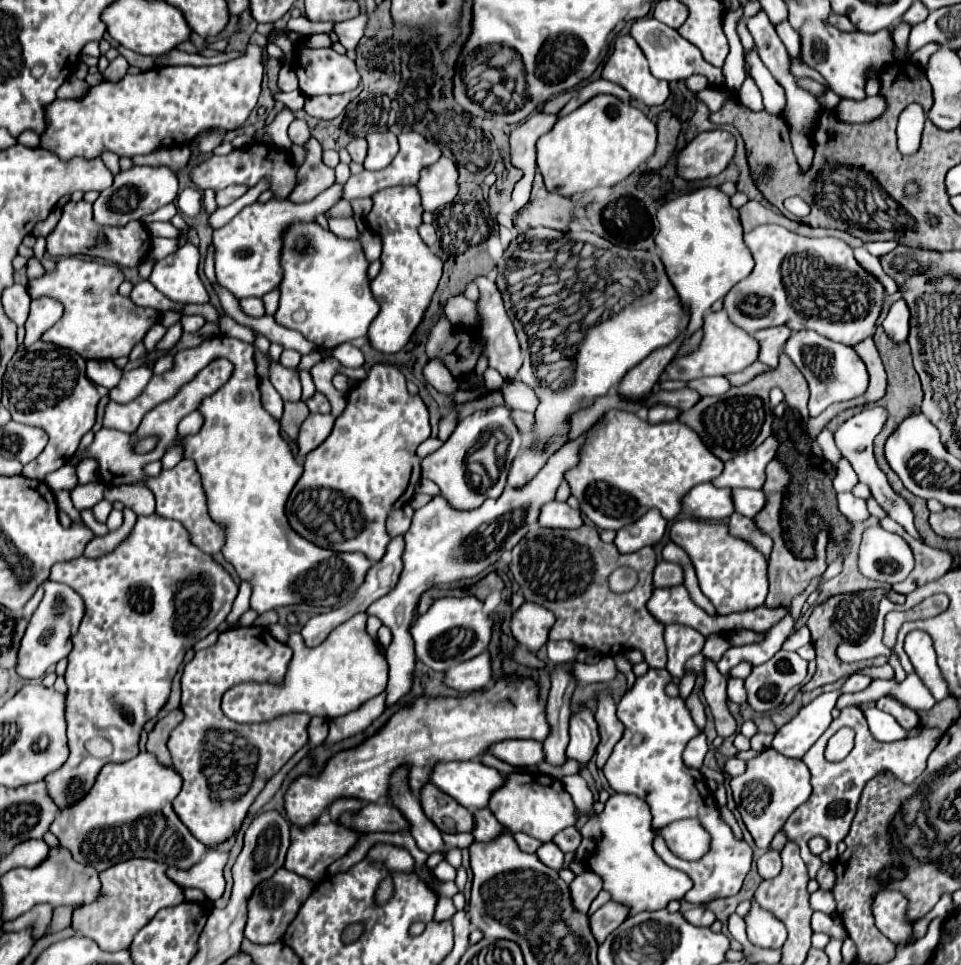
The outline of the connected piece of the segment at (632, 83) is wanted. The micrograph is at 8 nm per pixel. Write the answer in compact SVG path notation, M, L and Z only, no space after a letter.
M631 35L617 37L613 55L603 67L603 79L627 89L633 99L645 105L663 105L669 97L669 85L651 75L647 59Z

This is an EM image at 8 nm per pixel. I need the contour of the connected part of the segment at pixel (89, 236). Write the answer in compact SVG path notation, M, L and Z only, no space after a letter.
M85 199L69 201L63 207L63 217L55 231L47 237L47 253L51 257L65 257L65 255L89 255L105 259L107 263L119 267L137 267L151 249L151 235L141 221L131 221L123 227L109 227L109 225L95 225L93 221L93 207Z

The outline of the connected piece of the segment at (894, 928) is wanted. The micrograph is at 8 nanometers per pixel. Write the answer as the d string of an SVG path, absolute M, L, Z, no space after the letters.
M891 889L879 891L871 903L877 929L895 945L907 943L913 933L913 925L905 919L905 905L907 899L899 891Z

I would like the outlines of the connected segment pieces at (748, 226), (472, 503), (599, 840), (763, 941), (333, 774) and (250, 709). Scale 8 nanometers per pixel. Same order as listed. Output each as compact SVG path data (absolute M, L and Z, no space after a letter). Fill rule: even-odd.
M747 201L739 209L739 213L741 213L741 223L743 223L745 233L755 229L757 225L763 225L763 223L777 223L777 225L789 229L789 231L795 231L795 233L801 233L801 235L807 235L807 237L831 237L833 235L831 229L813 229L813 227L807 227L803 223L791 221L785 215L781 215L779 211L771 211L757 201Z
M495 407L495 409L489 409L489 411L477 411L473 415L469 415L467 419L463 419L455 431L451 433L451 437L435 451L431 453L429 457L425 457L421 461L421 469L423 469L423 477L431 479L435 485L439 485L439 491L441 491L441 497L445 497L449 501L449 505L453 505L453 509L457 511L469 511L469 509L477 509L481 507L481 503L489 497L499 497L503 493L503 487L505 487L505 481L507 481L507 471L509 471L509 465L511 461L515 459L517 451L521 447L521 435L515 427L515 423L511 421L509 417L509 409L507 407ZM493 429L501 429L507 439L509 439L509 449L507 449L507 457L505 457L505 465L503 465L503 471L499 475L497 483L481 493L477 493L477 489L473 489L467 481L467 469L465 469L465 457L467 457L467 451L477 443L477 439L481 437L481 433L485 431L493 431Z
M615 793L605 801L605 809L581 827L581 835L595 843L593 853L585 859L585 867L601 877L603 889L611 893L611 901L629 907L627 917L633 917L641 911L659 911L669 905L673 899L683 899L683 895L693 887L691 879L665 865L651 843L659 835L651 827L649 805L635 795Z
M751 901L751 911L745 917L747 923L747 935L749 941L757 947L769 947L769 949L781 949L787 939L787 929L781 925L777 917L761 909L755 901Z
M501 679L493 683L489 689L477 691L467 697L419 697L413 701L413 705L403 707L397 711L389 723L373 737L369 737L363 745L351 749L351 751L341 751L331 761L327 763L325 771L319 777L299 777L287 791L285 795L285 809L289 815L289 821L297 827L303 829L311 823L315 823L323 811L331 805L333 799L339 797L359 797L361 801L377 801L385 799L387 801L387 791L389 791L389 775L395 771L399 765L411 765L411 775L409 775L409 785L413 793L419 795L419 789L429 781L429 771L437 761L469 761L477 759L479 755L485 753L485 749L497 741L505 739L535 739L543 741L549 735L549 725L545 719L545 707L537 703L537 685L533 681L513 681L513 679Z
M357 613L349 621L341 623L337 629L333 629L333 633L329 633L329 637L319 647L313 647L313 649L303 647L303 645L293 645L293 633L291 633L287 645L293 649L293 659L289 663L285 681L281 685L241 683L241 685L231 687L223 695L223 713L237 723L261 723L261 721L269 721L273 717L279 717L279 715L291 713L291 711L295 711L295 713L305 711L309 715L335 719L335 717L341 717L341 715L347 715L347 713L359 709L363 703L377 697L383 691L383 687L387 685L387 661L385 661L381 649L377 647L377 643L373 641L373 637L367 633L365 625L367 625L367 613Z

